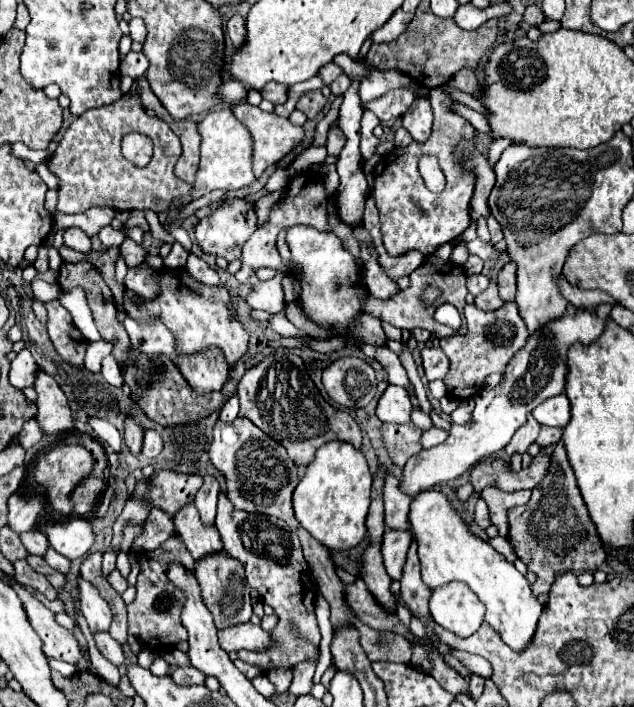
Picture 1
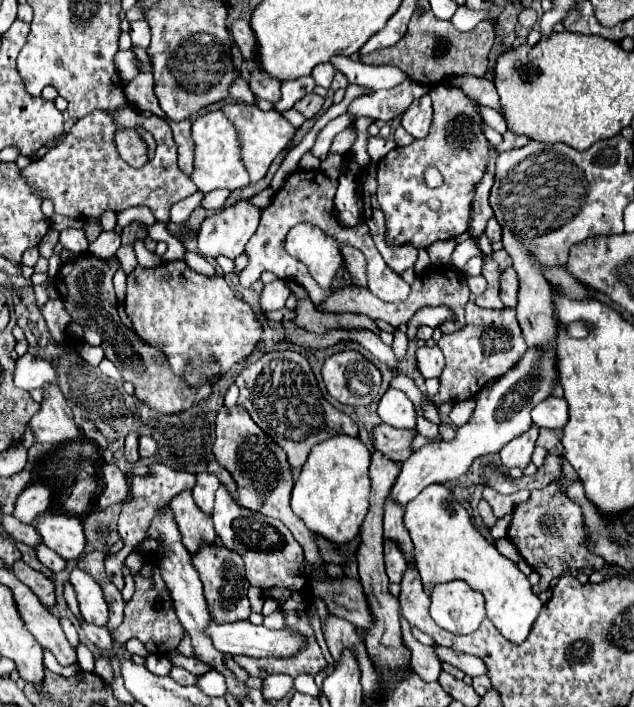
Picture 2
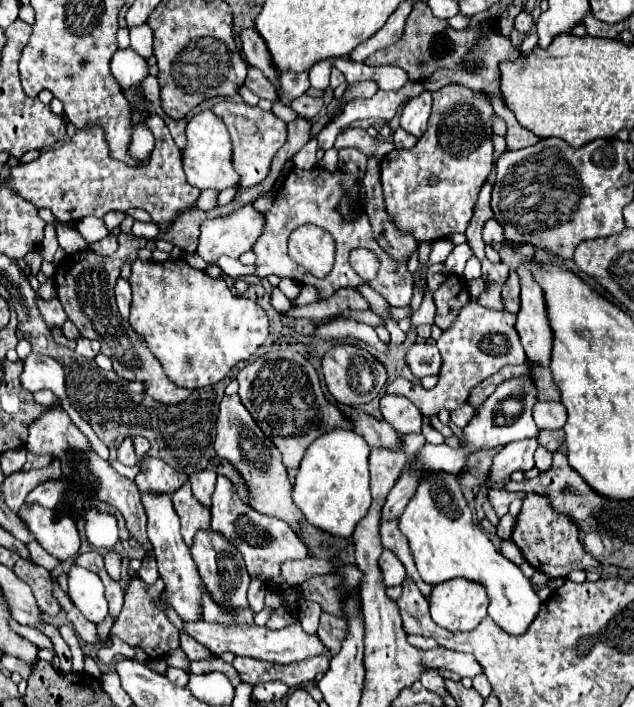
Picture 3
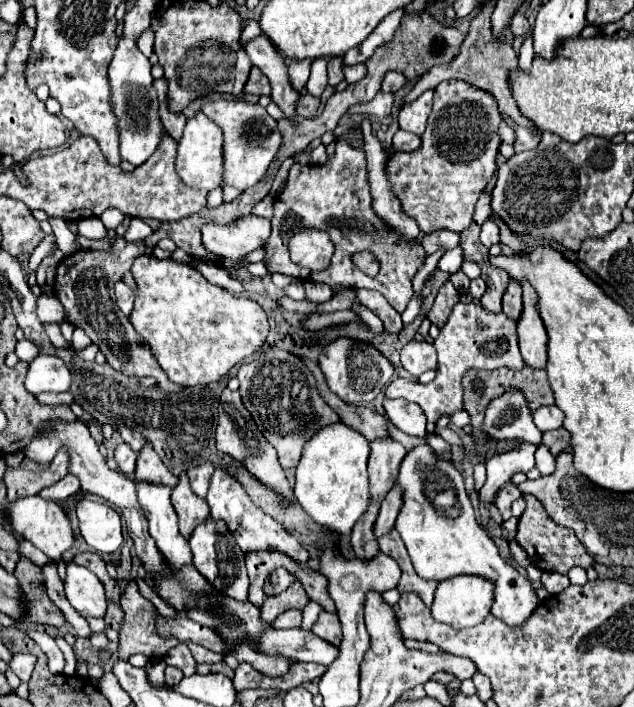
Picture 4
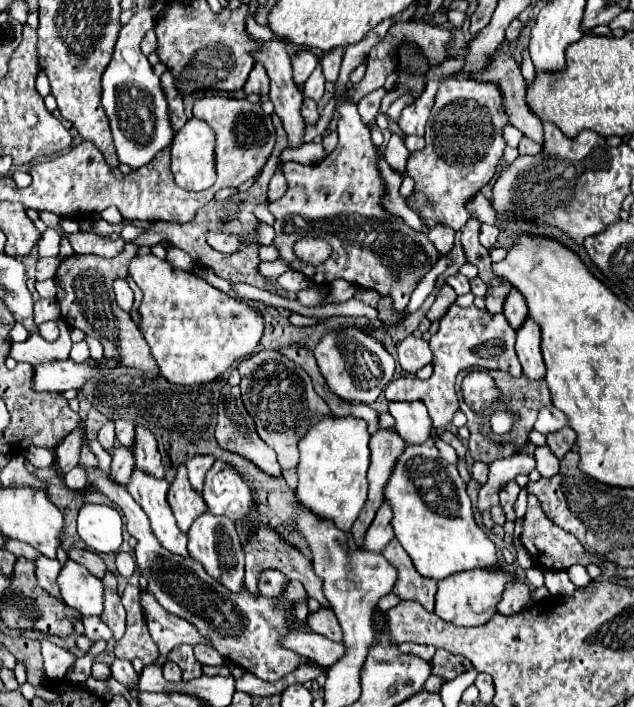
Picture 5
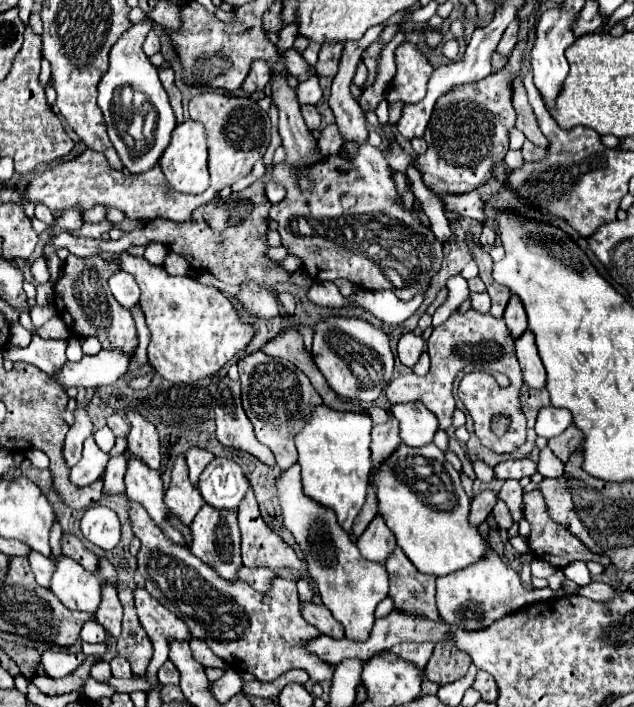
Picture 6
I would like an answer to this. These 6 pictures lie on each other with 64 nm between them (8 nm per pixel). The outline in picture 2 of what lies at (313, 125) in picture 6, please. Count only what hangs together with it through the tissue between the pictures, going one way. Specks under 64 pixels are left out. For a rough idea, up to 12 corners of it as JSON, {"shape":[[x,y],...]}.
{"shape":[[306,94],[296,102],[296,110],[314,118],[324,104],[318,94]]}

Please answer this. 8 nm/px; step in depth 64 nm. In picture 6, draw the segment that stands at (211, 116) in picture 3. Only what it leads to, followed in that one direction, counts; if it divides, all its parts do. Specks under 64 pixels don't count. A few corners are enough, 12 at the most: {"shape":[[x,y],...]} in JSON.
{"shape":[[186,120],[172,132],[162,170],[178,192],[208,188],[204,126]]}

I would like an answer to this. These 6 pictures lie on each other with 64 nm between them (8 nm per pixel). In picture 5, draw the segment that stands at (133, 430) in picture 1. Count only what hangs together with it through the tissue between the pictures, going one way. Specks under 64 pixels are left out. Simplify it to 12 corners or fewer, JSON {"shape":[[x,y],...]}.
{"shape":[[118,446],[112,454],[110,476],[128,484],[134,470],[134,456]]}

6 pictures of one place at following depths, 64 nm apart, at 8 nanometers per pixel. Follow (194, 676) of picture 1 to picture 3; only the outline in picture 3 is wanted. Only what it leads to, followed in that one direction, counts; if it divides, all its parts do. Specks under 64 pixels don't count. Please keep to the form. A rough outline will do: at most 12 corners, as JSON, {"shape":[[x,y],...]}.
{"shape":[[168,668],[166,676],[176,686],[186,686],[190,674],[182,668]]}

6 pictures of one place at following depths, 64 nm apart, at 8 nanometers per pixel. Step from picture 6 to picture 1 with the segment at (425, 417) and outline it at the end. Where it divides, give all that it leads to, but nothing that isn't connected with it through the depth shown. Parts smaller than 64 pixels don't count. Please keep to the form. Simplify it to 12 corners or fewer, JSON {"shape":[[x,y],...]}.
{"shape":[[390,384],[378,400],[382,422],[410,422],[412,402],[404,388]]}

